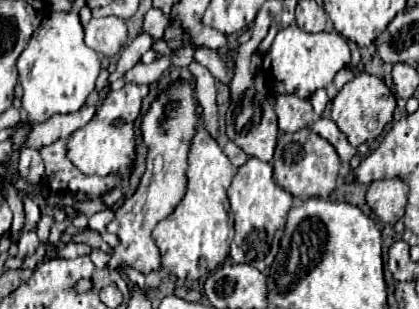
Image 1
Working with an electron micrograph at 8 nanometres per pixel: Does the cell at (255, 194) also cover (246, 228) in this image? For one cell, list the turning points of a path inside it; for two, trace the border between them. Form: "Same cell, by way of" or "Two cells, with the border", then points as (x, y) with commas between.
Same cell, by way of (244, 209)

